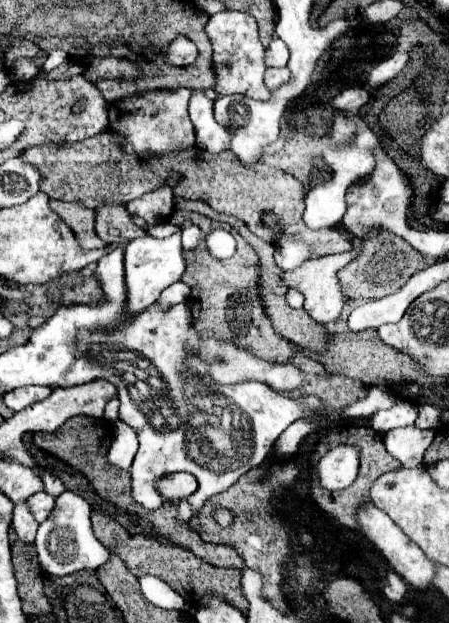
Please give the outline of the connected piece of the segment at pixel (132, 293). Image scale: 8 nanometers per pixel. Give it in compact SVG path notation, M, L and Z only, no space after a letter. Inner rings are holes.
M180 236L170 238L136 238L126 244L124 248L124 280L126 280L126 310L124 320L136 318L140 312L144 312L150 304L156 302L160 292L168 288L168 284L174 284L184 274L184 258L182 258L182 246Z

